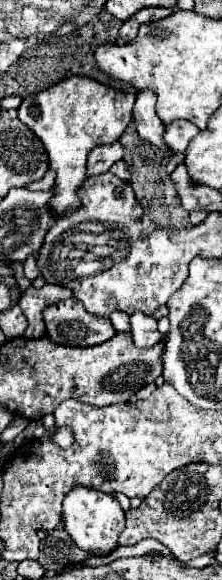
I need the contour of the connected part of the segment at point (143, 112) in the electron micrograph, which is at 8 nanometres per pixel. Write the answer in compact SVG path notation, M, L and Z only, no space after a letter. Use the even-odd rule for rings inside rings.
M149 89L137 93L137 101L133 107L133 119L143 139L151 141L153 145L161 149L167 149L167 145L163 143L163 121L159 121L155 113L155 93L151 93Z

